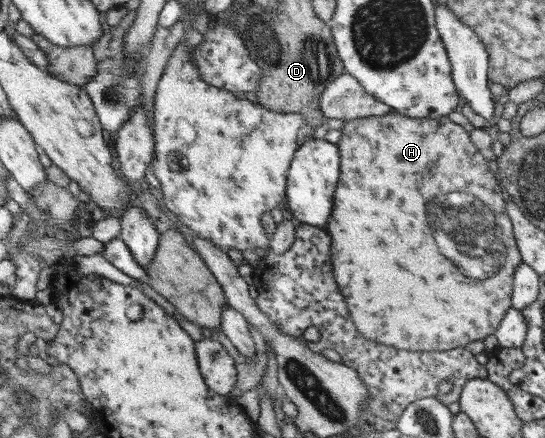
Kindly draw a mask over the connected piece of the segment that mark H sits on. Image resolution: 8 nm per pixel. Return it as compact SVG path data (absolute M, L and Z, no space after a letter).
M392 111L384 116L375 116L375 117L361 117L359 119L353 119L344 122L344 128L341 129L342 135L337 142L337 145L340 147L340 152L342 155L341 158L341 185L337 189L337 201L335 201L335 211L333 211L333 217L329 221L329 233L333 237L333 271L335 271L335 277L337 277L337 283L339 283L339 289L344 295L345 302L351 311L356 327L361 331L361 334L365 338L379 342L379 344L385 344L387 346L397 348L399 350L407 352L443 352L450 351L462 346L465 346L468 343L473 343L473 341L482 341L485 337L489 335L494 335L501 326L501 323L504 321L509 309L513 308L512 295L514 292L514 277L516 275L517 268L521 265L522 253L520 252L520 247L516 242L516 236L514 233L514 223L512 218L507 212L506 205L509 202L507 193L503 188L503 185L497 179L498 174L491 171L488 159L479 151L479 148L473 143L472 137L470 136L470 131L467 131L465 127L461 127L457 123L453 123L449 117L446 115L433 119L431 117L415 118L409 117L403 113L397 111Z

